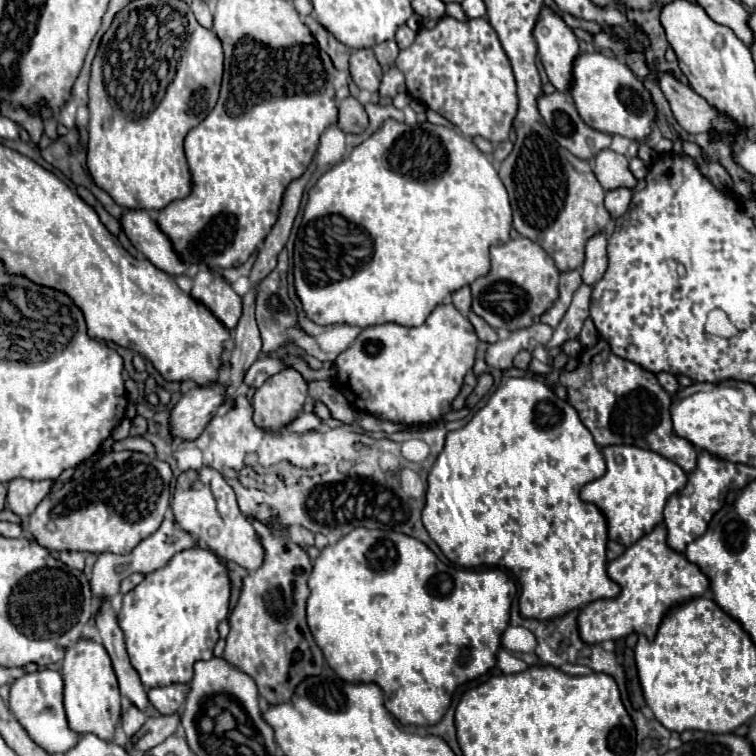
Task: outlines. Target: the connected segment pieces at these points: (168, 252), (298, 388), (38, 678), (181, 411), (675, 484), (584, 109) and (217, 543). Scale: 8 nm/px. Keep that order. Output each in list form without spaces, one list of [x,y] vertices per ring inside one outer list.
[[[126,211],[122,217],[122,227],[132,241],[132,245],[158,269],[170,275],[184,275],[188,271],[186,263],[178,259],[174,247],[170,247],[170,239],[158,231],[158,223],[148,215],[150,211]]]
[[[296,369],[272,375],[252,397],[254,423],[262,431],[272,427],[288,427],[304,409],[308,383]]]
[[[38,669],[18,677],[10,685],[10,711],[18,723],[26,729],[34,743],[38,743],[48,753],[66,753],[78,743],[78,735],[70,731],[66,723],[66,711],[62,703],[62,675],[52,669]]]
[[[208,385],[208,387],[192,387],[188,393],[182,395],[170,413],[170,435],[194,441],[204,429],[206,423],[218,413],[224,401],[222,387]]]
[[[610,445],[602,449],[606,459],[606,475],[590,481],[582,487],[580,499],[594,503],[608,521],[608,537],[622,545],[636,543],[642,535],[650,533],[656,525],[662,525],[662,511],[668,497],[674,491],[686,487],[688,475],[674,461],[632,445]]]
[[[580,53],[574,61],[574,81],[570,95],[584,123],[608,135],[622,135],[632,141],[646,139],[652,133],[656,119],[656,105],[644,83],[616,57],[594,53]]]
[[[212,467],[188,469],[180,473],[172,495],[172,511],[174,521],[180,529],[196,535],[220,557],[234,561],[248,571],[256,571],[264,563],[264,547],[258,533],[254,531],[252,523],[240,513],[232,487]]]

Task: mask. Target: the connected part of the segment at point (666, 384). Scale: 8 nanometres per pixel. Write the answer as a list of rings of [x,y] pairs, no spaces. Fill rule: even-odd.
[[[658,373],[656,377],[658,377],[658,383],[660,383],[670,395],[676,395],[676,393],[678,393],[680,385],[678,385],[678,379],[676,379],[674,375],[670,375],[670,373]]]

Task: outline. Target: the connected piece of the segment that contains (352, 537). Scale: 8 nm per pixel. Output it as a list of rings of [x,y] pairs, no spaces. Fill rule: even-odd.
[[[358,527],[350,531],[346,537],[342,537],[336,545],[328,545],[320,551],[320,555],[314,561],[314,569],[308,579],[310,597],[308,597],[308,627],[318,643],[318,647],[324,653],[326,663],[332,667],[332,671],[348,681],[348,683],[376,683],[384,693],[386,709],[402,723],[402,725],[414,725],[414,727],[430,727],[442,721],[444,713],[448,711],[452,703],[454,691],[470,683],[482,675],[486,675],[496,665],[496,653],[500,647],[500,635],[508,627],[510,619],[510,605],[512,597],[516,595],[516,585],[502,569],[488,569],[488,571],[470,571],[470,569],[458,569],[442,563],[422,541],[394,533],[394,531],[378,531],[378,529],[364,529]]]

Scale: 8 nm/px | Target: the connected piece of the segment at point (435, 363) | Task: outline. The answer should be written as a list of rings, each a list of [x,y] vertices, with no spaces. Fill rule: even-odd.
[[[438,305],[420,327],[404,327],[398,323],[366,327],[354,345],[336,357],[334,363],[338,367],[338,375],[334,385],[358,411],[368,411],[374,417],[390,421],[430,423],[450,411],[452,401],[462,389],[466,373],[474,365],[478,343],[478,335],[468,317],[464,317],[454,305]]]

